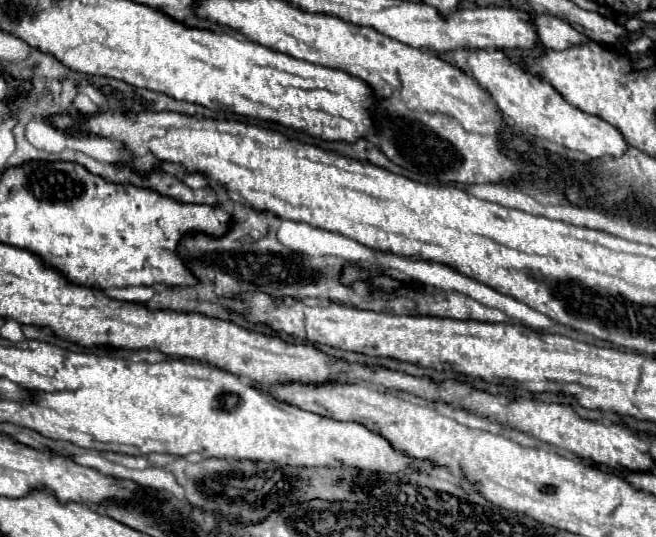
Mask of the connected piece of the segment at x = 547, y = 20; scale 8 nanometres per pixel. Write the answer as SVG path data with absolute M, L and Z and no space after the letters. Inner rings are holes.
M531 12L531 22L537 30L537 38L543 48L567 50L569 46L577 46L581 42L587 42L587 38L583 34L579 34L575 28L571 28L567 22L553 18L549 14Z

